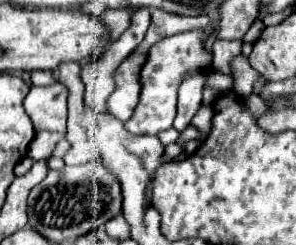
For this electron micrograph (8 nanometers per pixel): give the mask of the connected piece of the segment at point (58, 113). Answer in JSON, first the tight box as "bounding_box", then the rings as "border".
{"bounding_box":[24,82,68,133],"border":[[[58,82],[48,87],[32,87],[24,99],[24,109],[36,132],[66,133],[68,89]]]}

